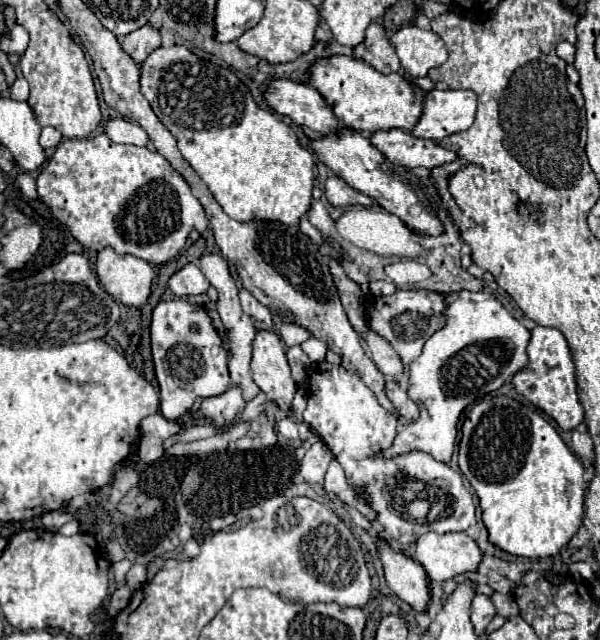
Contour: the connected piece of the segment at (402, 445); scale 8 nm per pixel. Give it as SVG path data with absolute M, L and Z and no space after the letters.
M459 292L459 294L447 294L445 296L449 308L447 308L447 324L435 332L435 336L431 336L425 346L423 346L423 354L411 364L409 370L409 396L419 404L419 418L413 424L407 426L399 426L397 438L393 440L393 444L387 450L379 450L377 458L385 458L391 460L395 456L401 454L409 454L409 452L427 452L431 454L437 462L447 464L451 460L453 448L455 448L455 436L457 436L457 422L461 412L475 402L477 398L501 388L507 380L511 380L525 364L527 364L527 354L525 348L529 344L529 330L525 330L521 326L519 320L515 320L505 306L491 294L485 292Z

